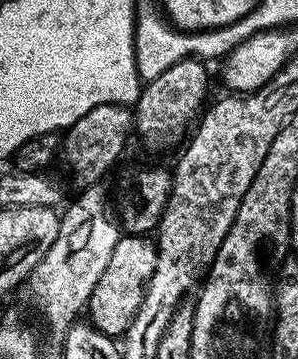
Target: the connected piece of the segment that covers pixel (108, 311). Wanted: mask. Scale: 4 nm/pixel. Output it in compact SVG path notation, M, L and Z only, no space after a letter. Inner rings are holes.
M126 234L118 238L115 250L111 252L111 261L107 261L107 269L103 269L103 277L99 277L89 298L87 319L95 329L99 329L99 333L110 337L124 336L131 321L135 321L135 313L139 313L139 305L143 305L156 260L157 245L152 238Z

